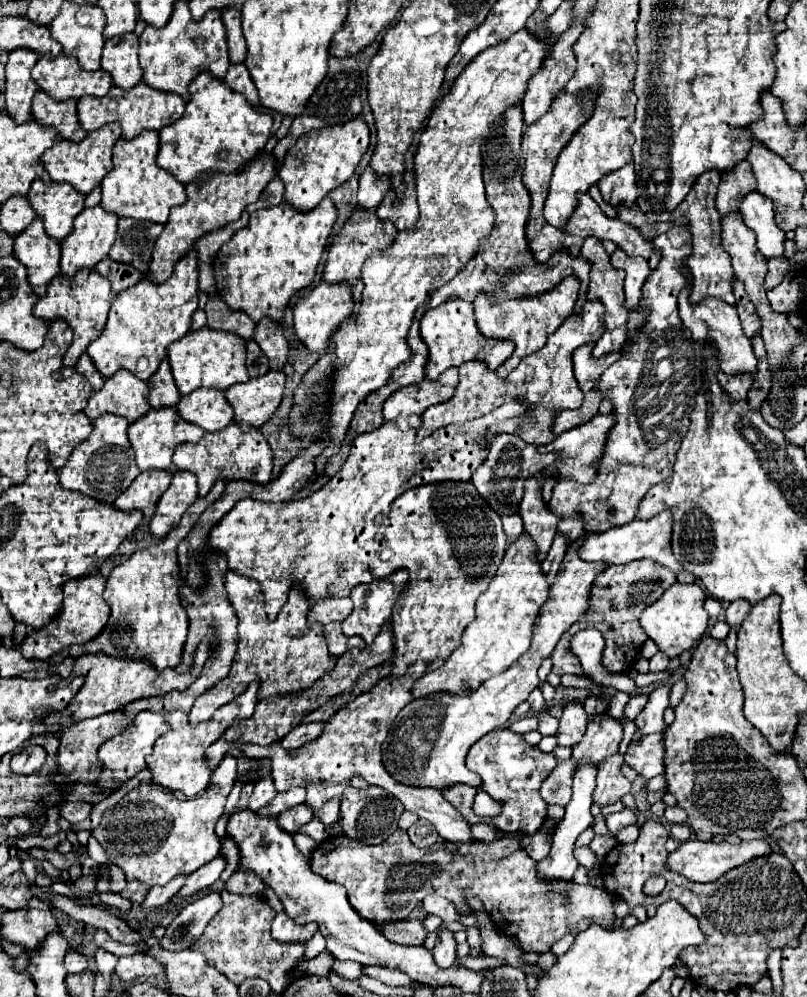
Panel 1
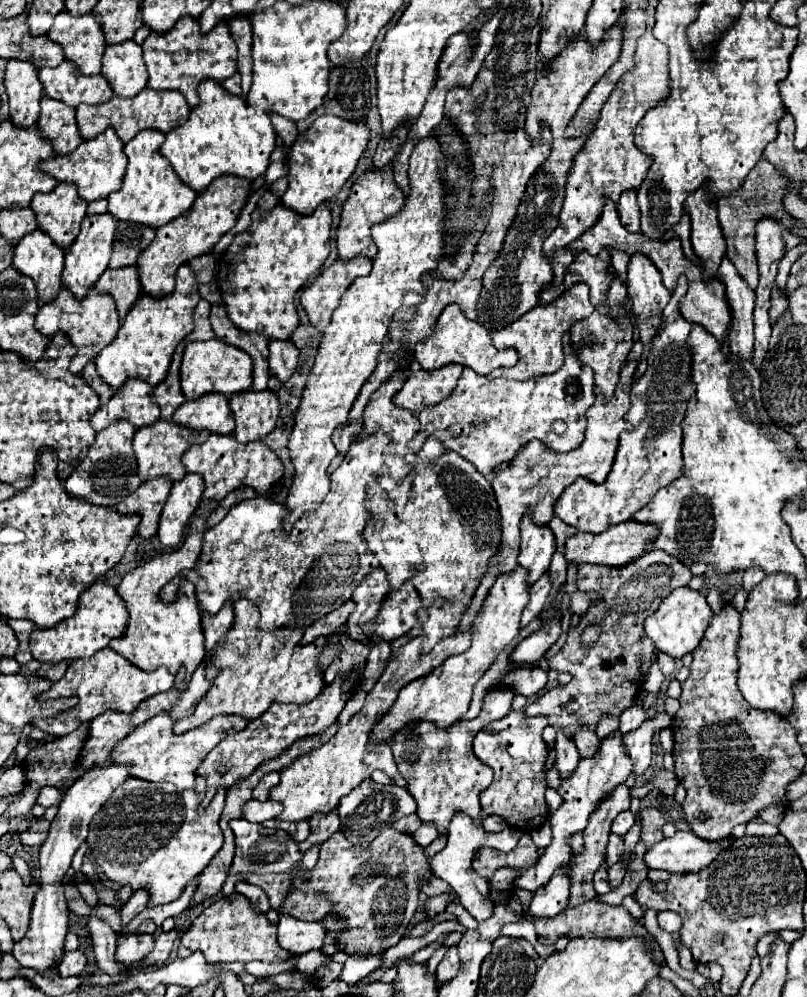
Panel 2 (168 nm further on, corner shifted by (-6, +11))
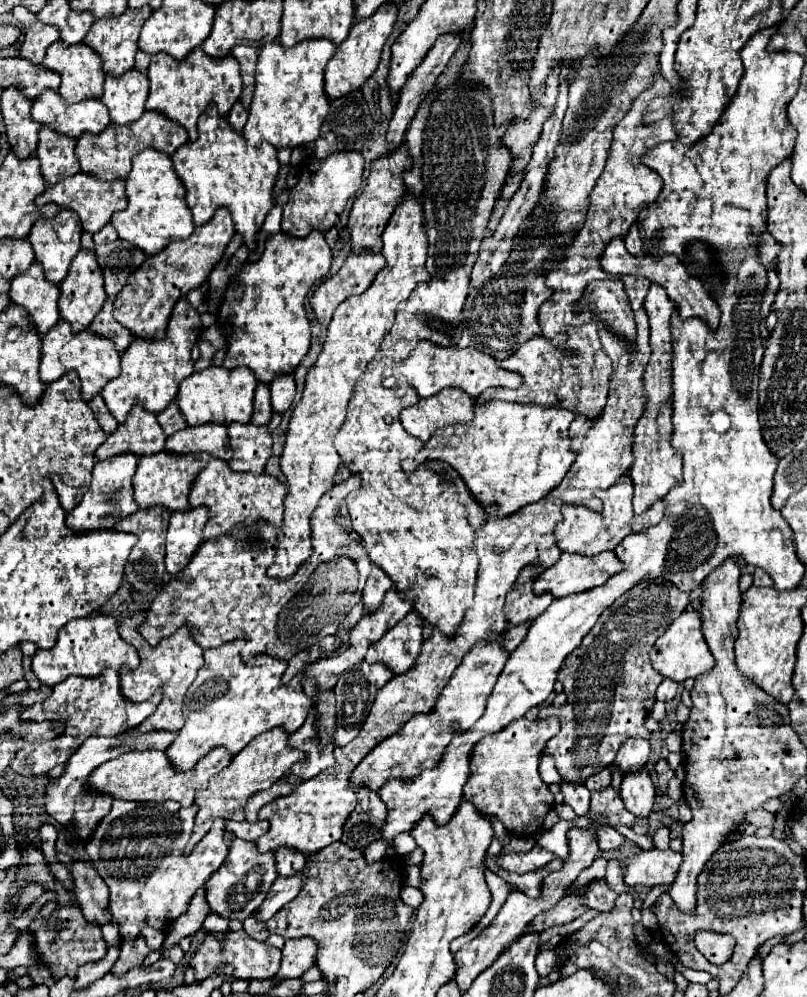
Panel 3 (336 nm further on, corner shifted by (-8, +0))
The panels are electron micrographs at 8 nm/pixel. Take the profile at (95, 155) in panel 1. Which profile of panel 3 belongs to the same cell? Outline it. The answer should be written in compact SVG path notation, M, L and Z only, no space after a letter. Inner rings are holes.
M76 173L72 179L64 179L64 183L56 183L52 187L48 187L44 191L44 195L40 195L36 199L36 207L42 207L46 203L54 203L54 205L58 205L62 209L70 209L70 211L78 213L82 229L88 231L88 233L98 233L106 223L110 223L112 213L126 209L124 181L122 179L102 181L102 179L96 179L94 175Z

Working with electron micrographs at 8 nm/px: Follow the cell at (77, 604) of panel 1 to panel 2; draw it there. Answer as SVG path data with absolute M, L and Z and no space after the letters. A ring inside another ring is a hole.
M96 580L86 592L82 592L78 600L78 610L72 618L62 620L52 628L34 628L30 634L30 650L32 656L40 662L62 662L62 660L78 660L90 658L94 652L108 646L110 638L122 636L126 630L126 606L122 604L116 588L104 580Z

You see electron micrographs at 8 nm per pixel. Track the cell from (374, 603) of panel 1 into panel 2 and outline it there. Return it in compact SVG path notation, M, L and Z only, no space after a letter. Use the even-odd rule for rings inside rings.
M406 580L400 588L390 590L376 614L374 620L366 622L362 626L362 632L366 636L378 636L386 642L392 642L394 638L406 634L414 624L416 616L414 612L418 610L418 592L410 580Z

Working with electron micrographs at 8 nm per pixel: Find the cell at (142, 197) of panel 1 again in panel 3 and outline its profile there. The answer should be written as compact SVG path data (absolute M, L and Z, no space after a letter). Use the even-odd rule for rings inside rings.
M142 151L132 159L132 171L126 177L128 207L112 215L112 225L120 239L134 243L146 255L156 255L166 247L166 243L188 239L194 231L192 215L184 197L186 189L174 171L172 159L160 151Z

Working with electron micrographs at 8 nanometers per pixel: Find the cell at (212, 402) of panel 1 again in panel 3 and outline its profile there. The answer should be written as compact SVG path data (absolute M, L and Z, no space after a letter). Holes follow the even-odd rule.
M186 427L184 431L176 431L166 439L166 451L178 455L204 451L222 461L232 459L226 427Z

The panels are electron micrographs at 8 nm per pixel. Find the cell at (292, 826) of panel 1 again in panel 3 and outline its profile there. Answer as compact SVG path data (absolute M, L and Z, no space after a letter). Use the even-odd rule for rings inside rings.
M276 851L276 871L278 877L292 877L300 873L306 859L304 855L296 855L296 851Z

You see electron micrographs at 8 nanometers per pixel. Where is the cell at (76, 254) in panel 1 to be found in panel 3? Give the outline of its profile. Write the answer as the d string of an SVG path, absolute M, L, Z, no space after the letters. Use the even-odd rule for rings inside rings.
M80 249L70 265L68 277L60 285L60 299L58 299L60 319L70 323L72 333L86 331L90 327L90 323L94 321L94 317L98 315L98 311L102 309L104 301L106 301L104 277L100 275L100 267L96 267L96 255L94 255L94 251Z

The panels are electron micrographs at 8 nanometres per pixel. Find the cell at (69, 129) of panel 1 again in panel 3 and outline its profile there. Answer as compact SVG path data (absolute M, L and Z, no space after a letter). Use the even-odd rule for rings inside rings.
M48 127L40 129L36 157L40 159L40 169L48 185L56 185L66 177L80 173L74 147L76 147L74 139L64 139L64 135L48 131Z

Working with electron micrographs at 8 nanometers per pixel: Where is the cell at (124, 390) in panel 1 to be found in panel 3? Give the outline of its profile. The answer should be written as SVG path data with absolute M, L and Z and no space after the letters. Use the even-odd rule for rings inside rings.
M136 405L132 407L126 423L120 425L112 435L108 435L106 441L98 447L96 459L104 461L120 453L132 453L138 457L156 455L164 451L164 441L166 435L158 425L156 415L142 411L142 407Z

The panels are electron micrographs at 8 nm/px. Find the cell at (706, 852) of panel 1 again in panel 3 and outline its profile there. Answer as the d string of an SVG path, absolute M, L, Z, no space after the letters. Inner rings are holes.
M672 849L660 851L638 851L626 857L624 867L624 883L654 887L654 885L670 885L676 879L676 871L682 863L682 853L674 853Z

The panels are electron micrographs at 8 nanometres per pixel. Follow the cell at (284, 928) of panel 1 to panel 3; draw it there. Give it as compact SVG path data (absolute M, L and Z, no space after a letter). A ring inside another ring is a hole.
M308 937L304 939L288 939L282 949L282 967L274 975L274 981L294 979L300 977L306 969L310 969L316 959L316 943L312 943Z

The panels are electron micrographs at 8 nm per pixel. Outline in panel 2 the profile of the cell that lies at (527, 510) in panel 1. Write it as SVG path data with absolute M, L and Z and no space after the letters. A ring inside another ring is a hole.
M526 514L520 524L522 540L520 540L520 554L518 564L526 564L530 568L530 584L542 576L548 566L550 558L556 552L556 538L550 526L538 526L532 522L532 516Z

